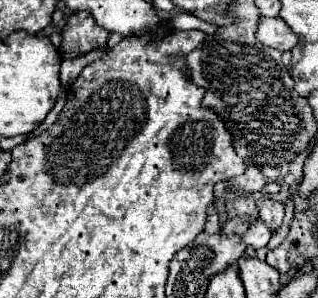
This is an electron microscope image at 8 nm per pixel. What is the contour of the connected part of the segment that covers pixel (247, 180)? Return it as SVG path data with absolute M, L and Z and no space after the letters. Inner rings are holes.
M250 164L246 168L244 174L236 176L230 184L230 188L236 188L240 194L252 194L252 192L260 192L262 186L266 184L266 178L262 174L262 166L260 164Z

